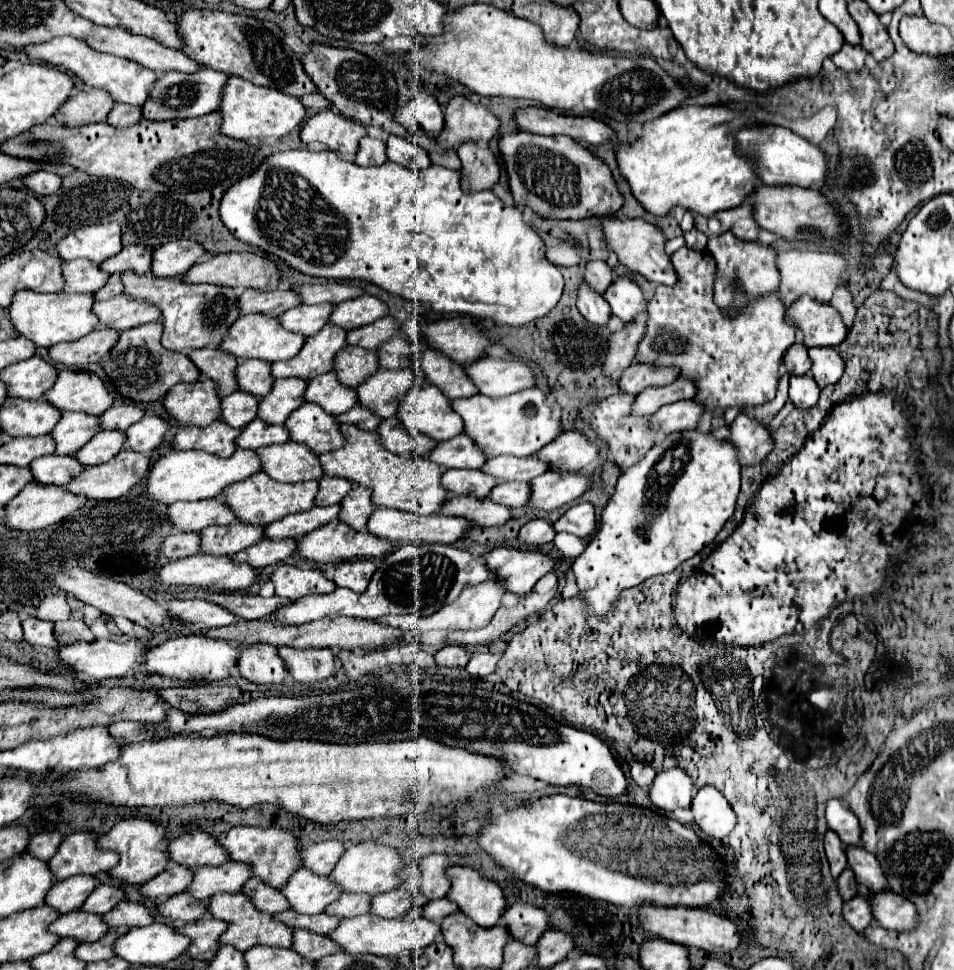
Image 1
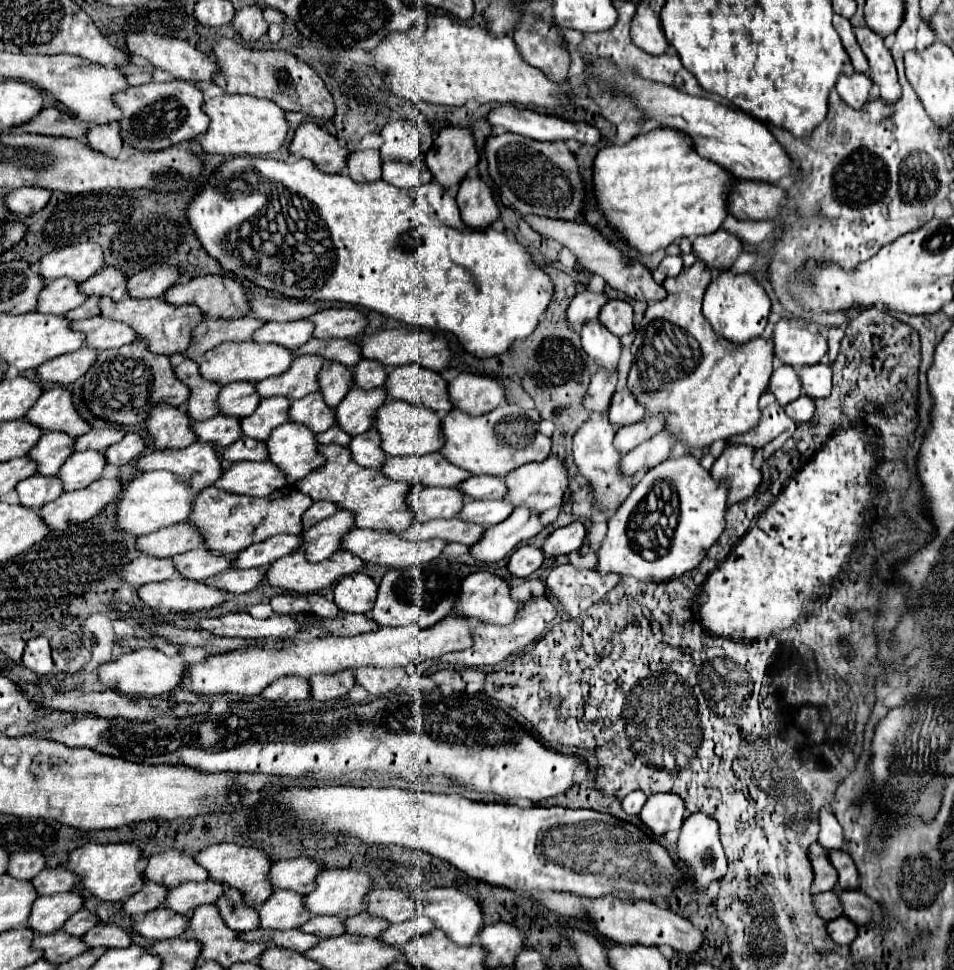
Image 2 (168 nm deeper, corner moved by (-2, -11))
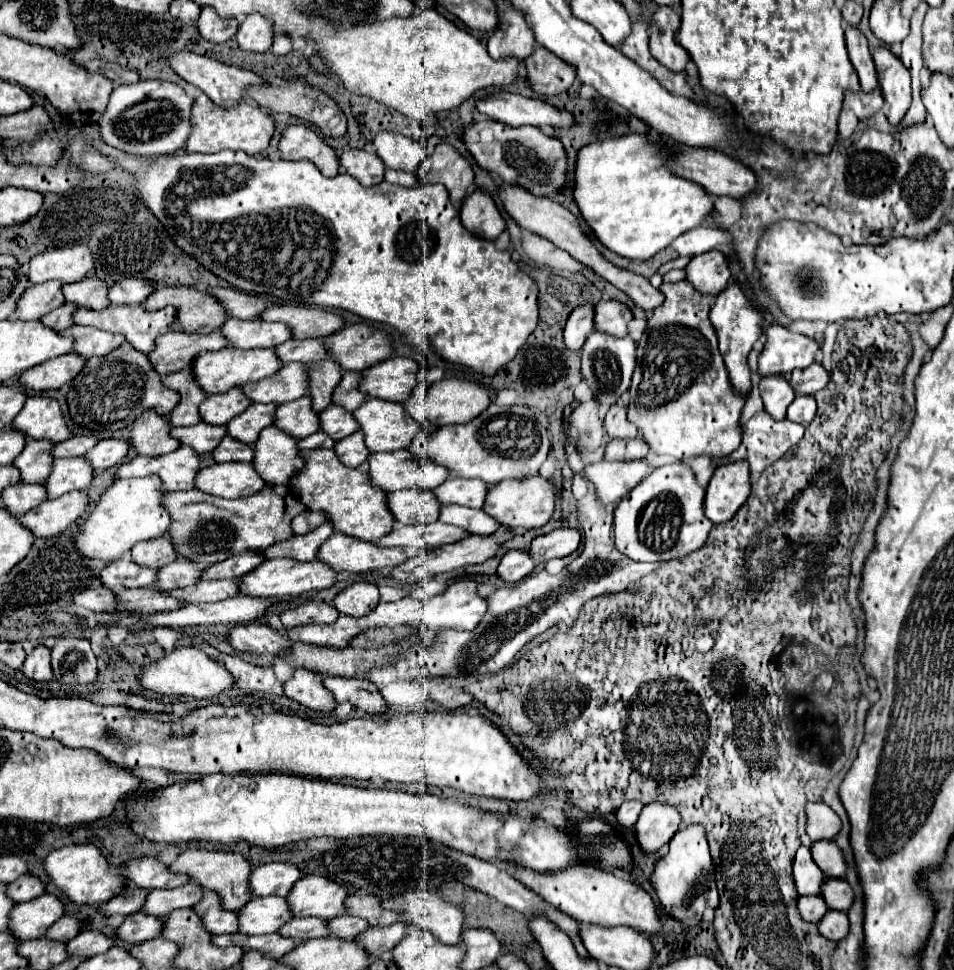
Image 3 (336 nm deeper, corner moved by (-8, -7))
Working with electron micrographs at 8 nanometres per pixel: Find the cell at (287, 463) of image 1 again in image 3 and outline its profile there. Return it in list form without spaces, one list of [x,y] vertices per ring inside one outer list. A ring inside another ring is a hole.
[[[214,463],[200,471],[196,477],[196,487],[200,491],[212,493],[224,499],[236,499],[244,495],[254,495],[266,487],[266,481],[258,475],[252,463]]]

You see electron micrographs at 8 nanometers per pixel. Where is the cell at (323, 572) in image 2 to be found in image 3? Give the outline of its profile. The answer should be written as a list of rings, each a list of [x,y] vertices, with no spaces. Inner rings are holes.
[[[280,557],[280,559],[268,559],[262,565],[258,565],[252,573],[244,575],[240,581],[240,591],[254,595],[254,597],[276,597],[276,599],[290,599],[298,597],[308,591],[318,591],[318,589],[328,589],[338,581],[336,569],[326,565],[324,561],[312,561],[312,563],[302,563],[290,557]]]

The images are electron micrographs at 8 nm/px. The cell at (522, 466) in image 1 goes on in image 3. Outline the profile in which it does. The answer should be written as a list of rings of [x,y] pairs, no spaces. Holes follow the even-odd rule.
[[[450,477],[444,481],[444,485],[434,489],[436,495],[444,505],[458,503],[458,505],[468,505],[468,507],[484,507],[486,495],[488,495],[488,485],[480,479],[464,479],[464,477]]]

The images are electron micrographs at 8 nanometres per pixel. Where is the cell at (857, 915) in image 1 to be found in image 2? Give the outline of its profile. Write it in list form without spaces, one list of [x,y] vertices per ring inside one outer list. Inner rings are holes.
[[[838,917],[826,923],[826,931],[830,933],[830,939],[838,945],[850,945],[858,935],[858,927],[846,917]]]

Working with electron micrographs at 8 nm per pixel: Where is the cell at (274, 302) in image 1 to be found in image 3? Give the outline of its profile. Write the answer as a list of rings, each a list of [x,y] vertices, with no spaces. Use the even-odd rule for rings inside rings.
[[[168,331],[156,343],[156,349],[148,355],[156,371],[164,377],[168,373],[188,369],[200,351],[218,351],[228,345],[228,339],[220,331],[208,335]]]

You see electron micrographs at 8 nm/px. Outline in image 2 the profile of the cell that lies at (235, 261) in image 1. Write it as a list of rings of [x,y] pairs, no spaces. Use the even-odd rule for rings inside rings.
[[[204,275],[188,283],[176,283],[164,293],[164,301],[172,305],[198,305],[206,319],[238,319],[250,311],[244,287],[236,279],[224,275]]]

